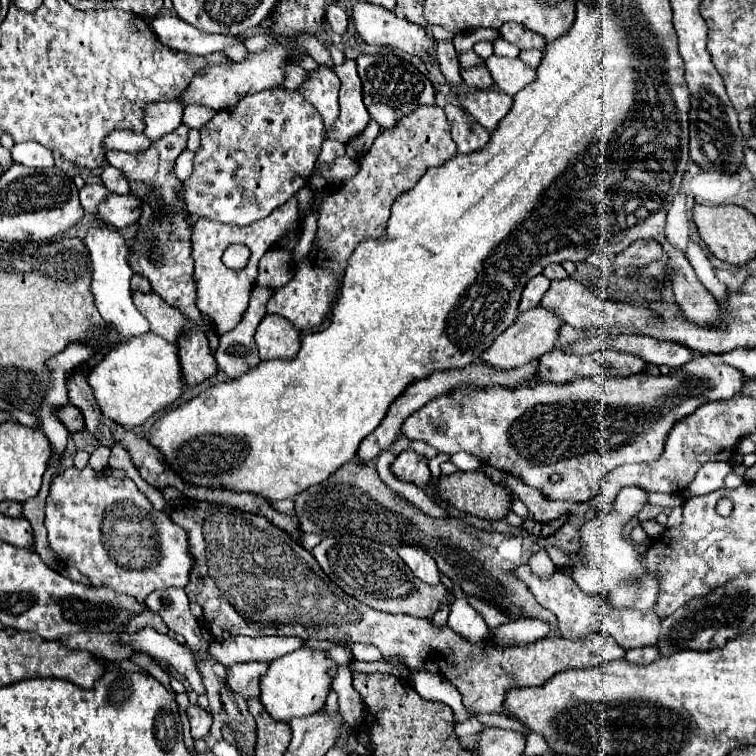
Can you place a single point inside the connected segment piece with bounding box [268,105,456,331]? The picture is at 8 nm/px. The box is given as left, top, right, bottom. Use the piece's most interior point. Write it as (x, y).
(359, 209)

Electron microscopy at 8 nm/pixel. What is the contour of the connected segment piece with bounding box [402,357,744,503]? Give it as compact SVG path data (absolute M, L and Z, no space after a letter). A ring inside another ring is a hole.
M696 357L692 359L690 363L682 365L682 367L674 367L670 369L668 375L646 375L646 373L636 373L636 375L630 375L630 377L578 377L578 379L572 379L568 383L562 383L562 385L550 385L550 383L538 383L538 385L522 385L518 389L504 389L504 387L492 387L492 389L478 389L478 391L472 391L472 389L466 389L466 387L460 387L452 393L444 393L436 399L432 399L430 403L426 403L420 411L416 411L414 415L410 415L410 419L406 419L406 423L402 425L402 433L408 437L408 439L420 439L420 441L426 441L428 445L432 445L434 449L438 449L440 453L448 453L448 455L454 455L458 451L466 451L466 453L472 453L476 457L480 457L480 461L496 467L496 469L502 469L506 473L512 473L514 477L520 477L526 485L542 491L546 497L550 499L560 499L560 501L572 501L572 503L584 503L588 499L592 499L602 483L604 483L604 477L608 471L612 471L614 467L622 465L622 463L650 463L650 461L656 461L662 451L664 451L664 443L666 443L666 437L670 433L670 429L684 417L692 415L700 405L704 405L706 401L722 401L722 399L730 399L734 397L744 385L744 375L732 367L732 365L726 365L726 363L710 363L710 357ZM552 473L560 473L562 475L562 481L560 483L550 483L550 475Z

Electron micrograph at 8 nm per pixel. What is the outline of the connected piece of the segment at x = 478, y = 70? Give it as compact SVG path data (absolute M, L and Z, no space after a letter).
M470 67L470 69L462 69L462 79L468 87L472 89L488 89L494 85L490 73L484 67Z

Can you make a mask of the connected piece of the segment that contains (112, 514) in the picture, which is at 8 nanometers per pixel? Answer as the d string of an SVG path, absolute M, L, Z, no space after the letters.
M90 465L84 469L68 467L52 479L50 495L46 501L48 543L56 557L66 565L76 567L82 575L90 579L94 587L110 585L118 593L134 595L136 599L146 599L148 593L166 587L184 587L190 579L192 555L188 551L186 531L172 523L166 511L154 511L150 501L140 495L138 487L130 479L116 479L112 475L100 475Z

